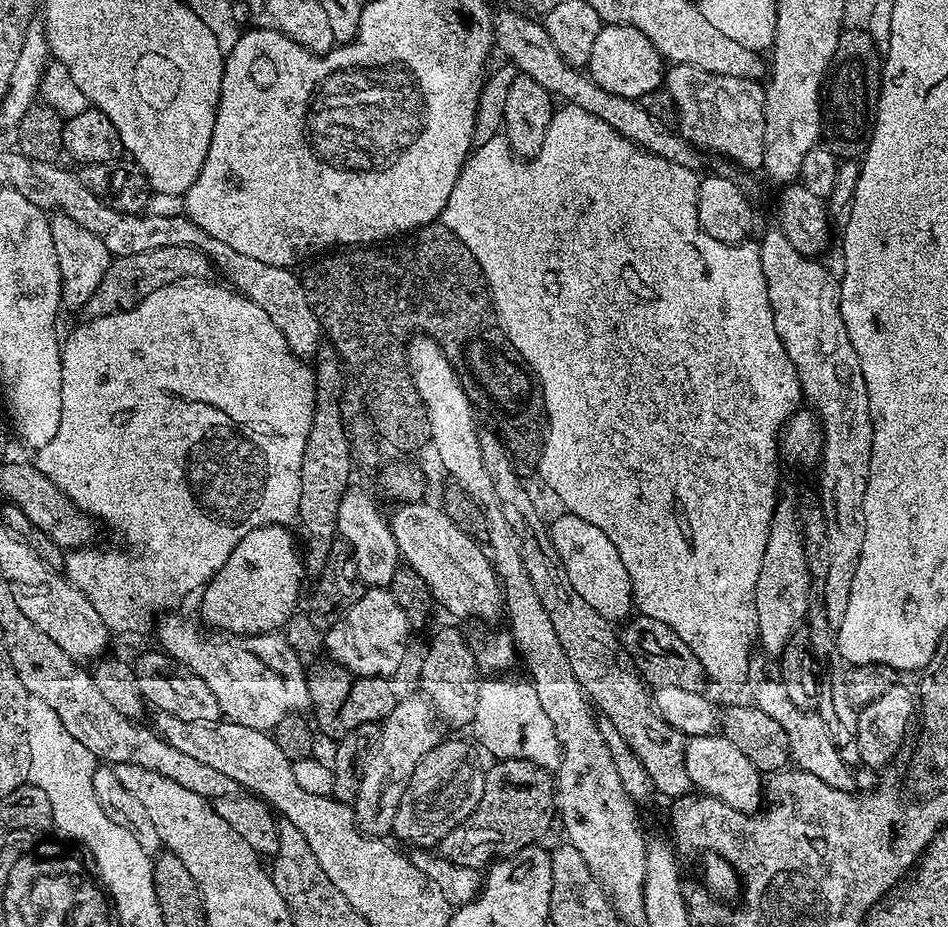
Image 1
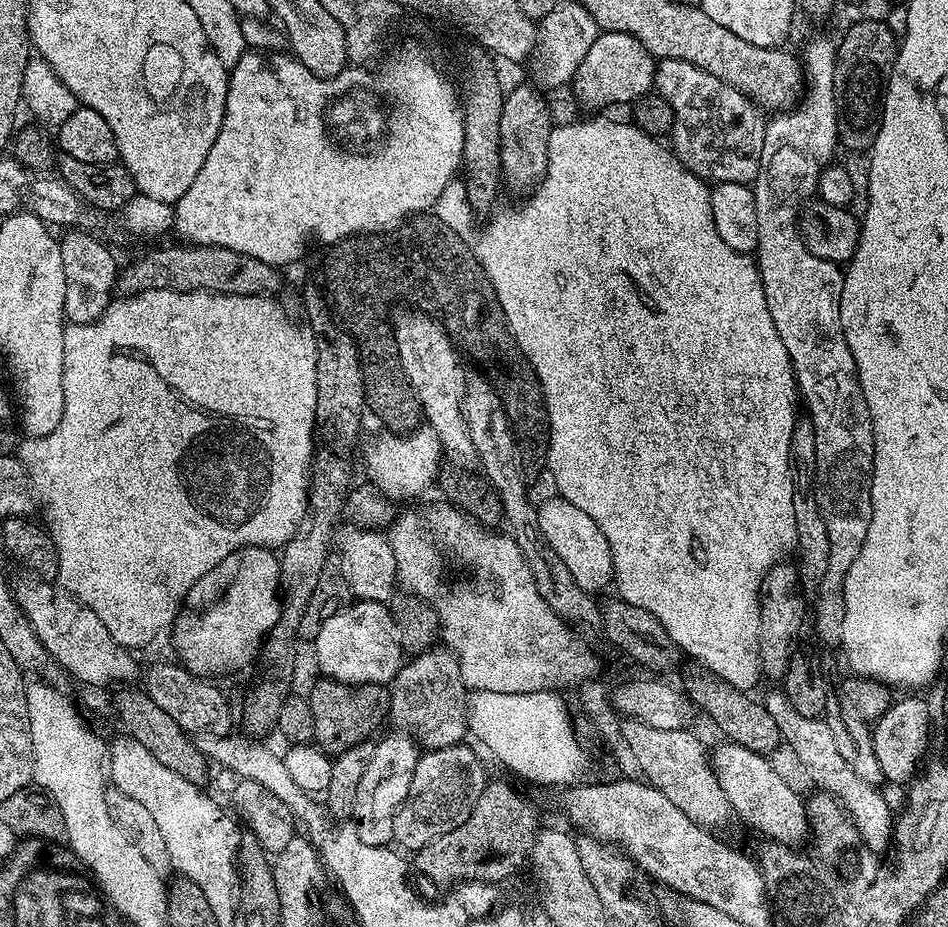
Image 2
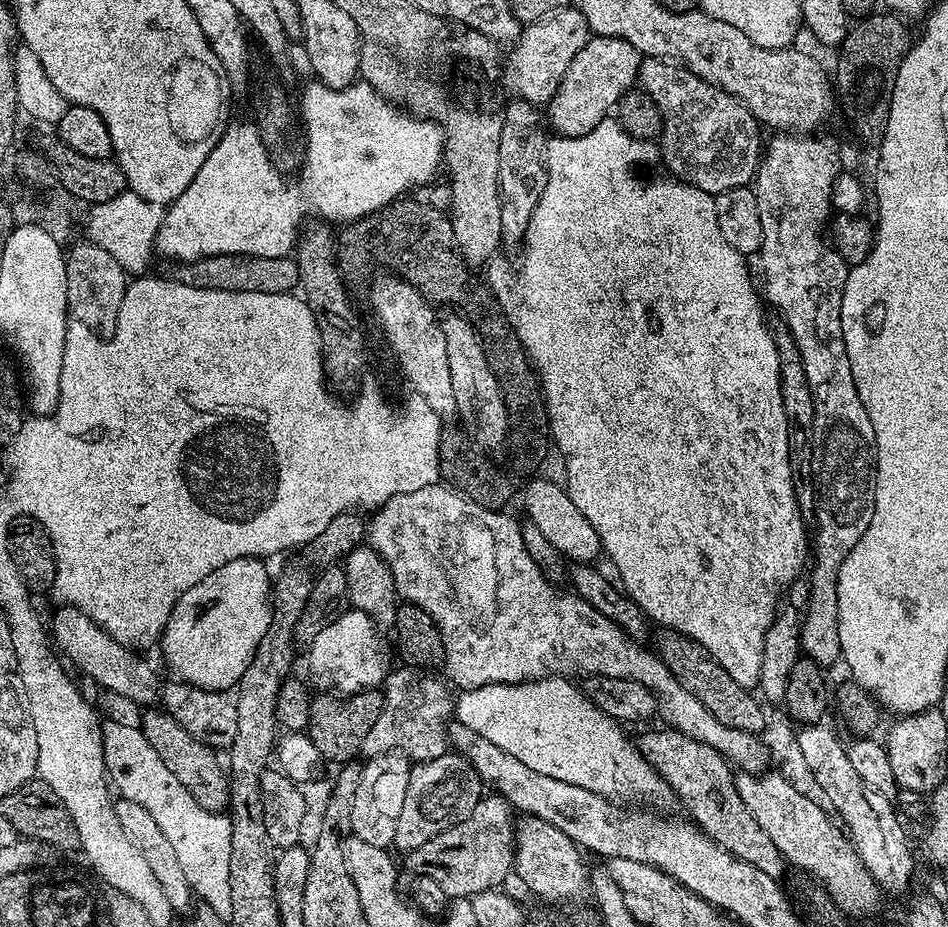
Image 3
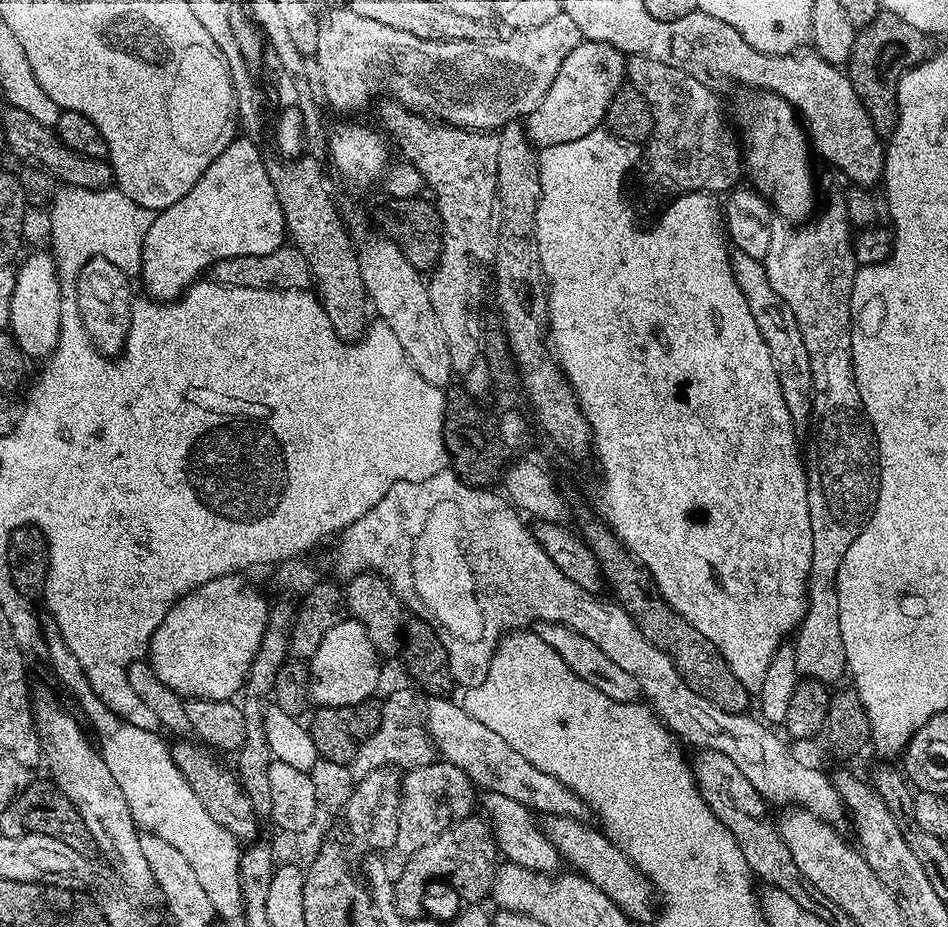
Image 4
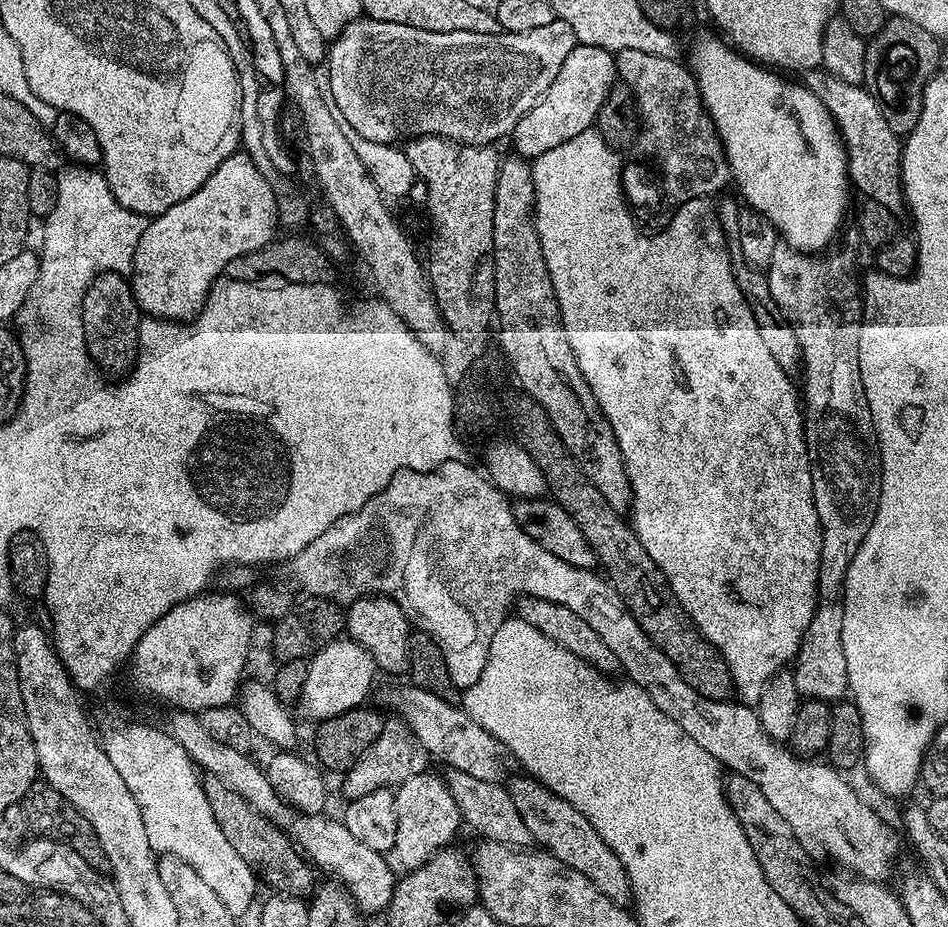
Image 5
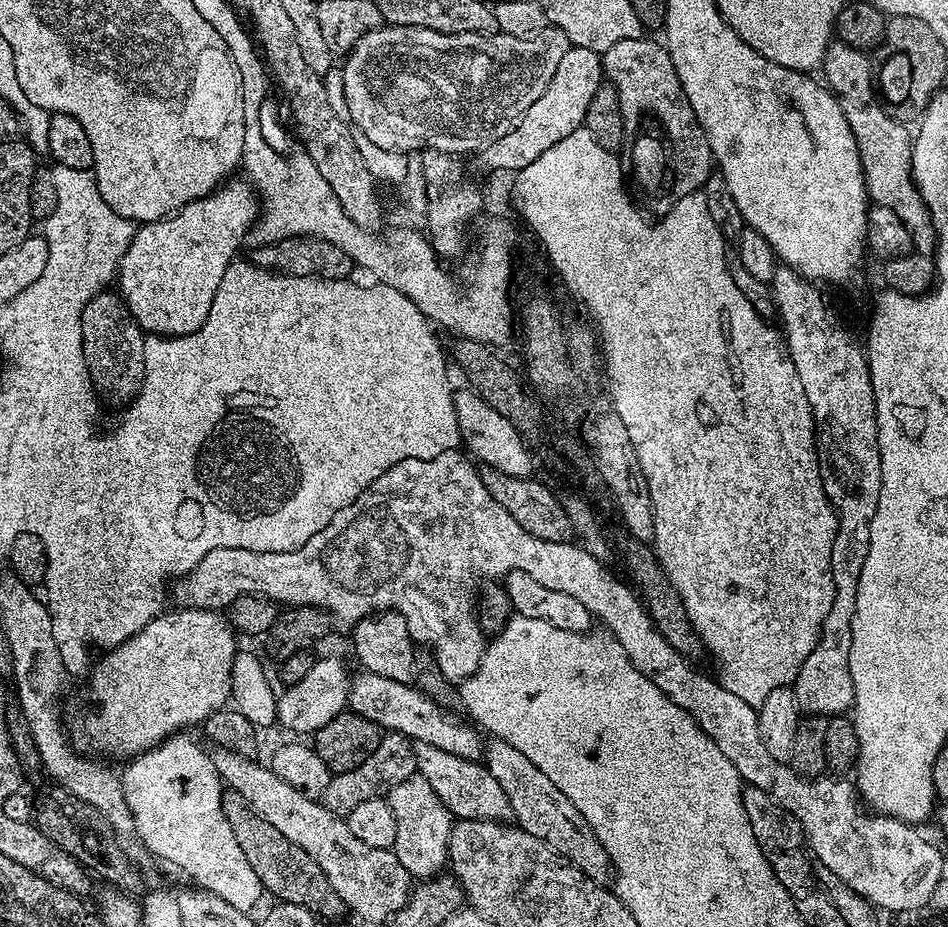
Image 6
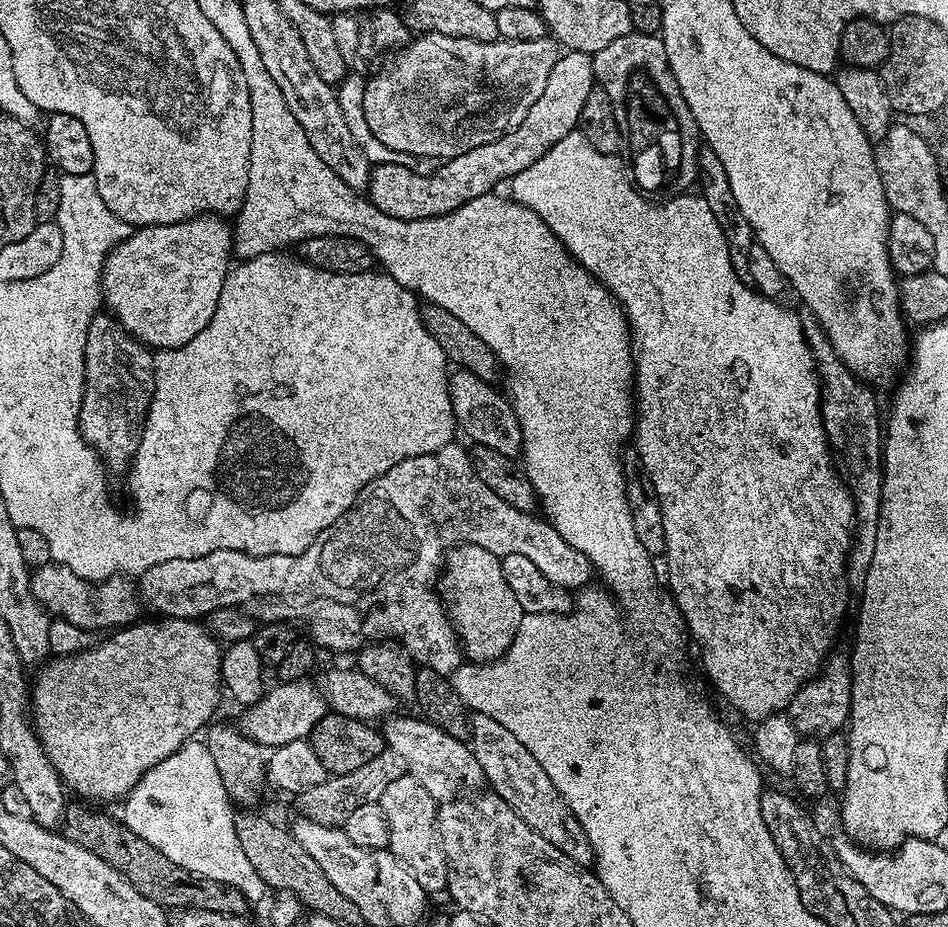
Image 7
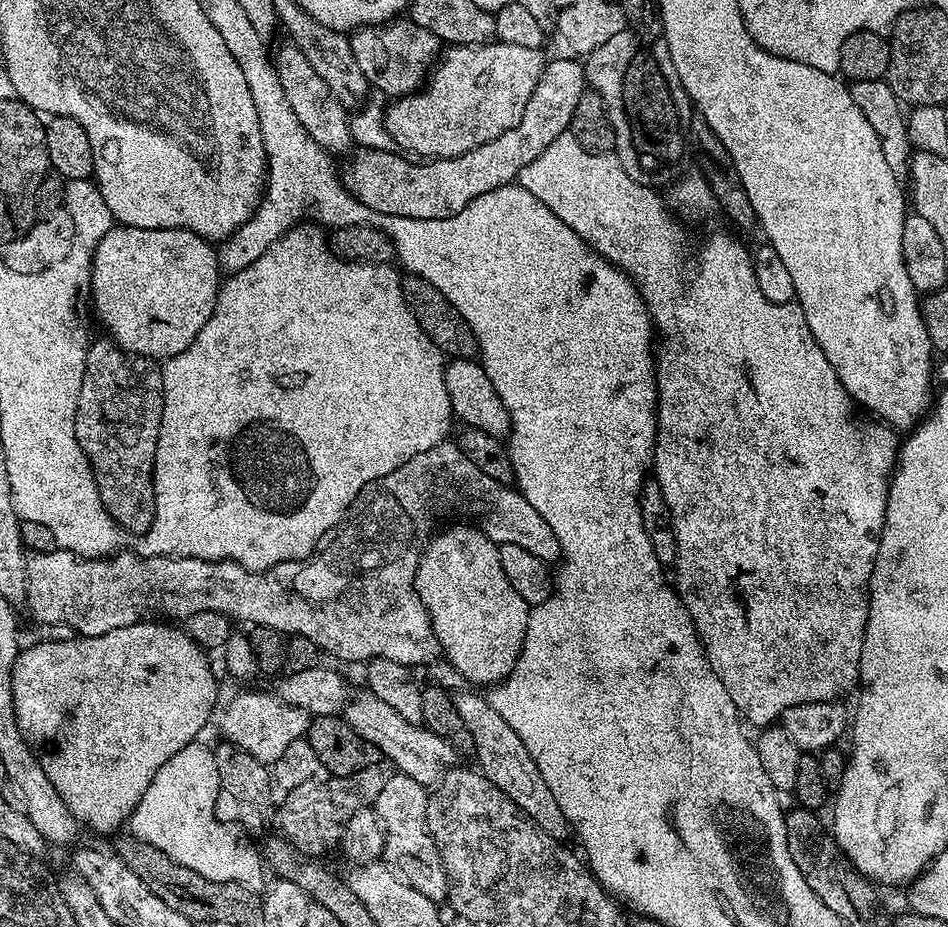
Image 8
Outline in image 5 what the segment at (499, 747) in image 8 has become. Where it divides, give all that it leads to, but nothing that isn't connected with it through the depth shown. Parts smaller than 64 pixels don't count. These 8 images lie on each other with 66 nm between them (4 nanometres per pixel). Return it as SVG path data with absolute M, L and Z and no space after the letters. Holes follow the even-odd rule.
M527 774L519 775L513 775L506 787L514 806L518 806L518 814L522 814L522 822L526 822L526 830L530 830L533 841L541 849L566 862L566 866L578 870L578 874L586 874L586 878L590 878L590 882L594 882L594 886L598 886L598 890L602 890L606 898L610 898L615 904L627 905L632 900L632 883L626 874L626 866L618 862L618 854L614 854L614 850L610 850L610 846L602 842L598 830L594 830L594 826L590 826L587 818L574 810L570 802L555 796L539 780Z

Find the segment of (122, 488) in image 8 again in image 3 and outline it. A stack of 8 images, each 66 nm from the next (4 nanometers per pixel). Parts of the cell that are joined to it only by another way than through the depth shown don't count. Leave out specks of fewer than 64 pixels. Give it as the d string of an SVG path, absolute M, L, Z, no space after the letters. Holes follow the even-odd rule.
M91 242L76 244L66 252L66 298L71 319L82 322L93 330L111 329L118 318L122 298L130 283L122 266L114 257L106 254L102 246Z

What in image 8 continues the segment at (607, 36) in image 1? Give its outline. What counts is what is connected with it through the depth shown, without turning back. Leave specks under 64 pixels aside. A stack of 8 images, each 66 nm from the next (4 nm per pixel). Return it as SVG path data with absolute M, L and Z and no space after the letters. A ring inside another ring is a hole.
M564 54L561 60L549 59L542 70L542 78L538 78L538 86L534 86L534 94L530 102L526 102L526 110L518 122L506 134L462 154L462 158L454 158L452 164L432 164L421 168L412 168L404 164L404 159L396 156L380 156L380 152L368 152L368 156L360 156L357 160L348 160L346 164L349 190L354 196L364 196L367 204L376 204L384 212L408 212L408 216L420 216L424 220L428 216L444 216L444 212L457 212L460 204L472 200L472 196L483 194L484 188L500 186L500 180L507 184L513 183L519 177L521 170L530 166L538 154L550 146L559 136L565 135L571 129L574 109L578 106L578 98L586 91L584 65L579 59Z

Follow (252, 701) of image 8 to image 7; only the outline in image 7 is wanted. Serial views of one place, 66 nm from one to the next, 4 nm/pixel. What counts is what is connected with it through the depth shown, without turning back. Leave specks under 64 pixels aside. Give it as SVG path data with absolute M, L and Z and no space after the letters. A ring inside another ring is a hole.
M289 679L287 682L277 683L277 688L269 687L259 702L243 709L244 717L238 720L239 727L251 740L256 740L265 749L271 750L282 746L286 742L295 740L308 740L312 735L314 726L326 714L326 701L321 689L311 684L311 679Z

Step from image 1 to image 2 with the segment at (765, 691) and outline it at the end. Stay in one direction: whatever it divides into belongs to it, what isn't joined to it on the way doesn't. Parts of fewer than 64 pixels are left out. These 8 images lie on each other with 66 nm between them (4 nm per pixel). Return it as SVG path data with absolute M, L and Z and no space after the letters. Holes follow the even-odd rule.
M783 690L766 693L762 696L762 703L774 718L774 726L778 726L781 741L792 747L805 774L817 784L815 787L833 796L836 803L844 809L848 819L856 827L859 843L869 852L884 854L887 848L889 851L894 840L894 812L892 816L883 794L879 792L881 789L858 778L849 763L841 757L826 720L818 716L806 718L806 714L798 714L798 710L794 710L794 702L790 702Z

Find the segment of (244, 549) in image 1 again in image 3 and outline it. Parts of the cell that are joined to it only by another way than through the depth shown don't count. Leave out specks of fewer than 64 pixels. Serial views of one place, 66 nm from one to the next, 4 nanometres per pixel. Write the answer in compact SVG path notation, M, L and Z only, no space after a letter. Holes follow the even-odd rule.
M254 556L234 558L234 562L218 566L177 598L158 641L175 679L215 692L228 692L240 683L258 642L262 642L262 634L270 626L274 580L268 577L264 564L263 559Z

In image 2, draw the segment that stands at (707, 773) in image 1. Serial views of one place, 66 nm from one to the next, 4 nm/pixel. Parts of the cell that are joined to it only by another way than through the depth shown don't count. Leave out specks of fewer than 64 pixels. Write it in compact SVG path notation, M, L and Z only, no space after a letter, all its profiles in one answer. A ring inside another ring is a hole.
M720 742L710 752L710 763L722 786L722 794L730 802L733 813L741 816L752 828L757 828L774 842L792 842L800 831L806 828L806 804L800 796L784 781L784 776L771 764L767 755L746 750L746 746L731 742Z

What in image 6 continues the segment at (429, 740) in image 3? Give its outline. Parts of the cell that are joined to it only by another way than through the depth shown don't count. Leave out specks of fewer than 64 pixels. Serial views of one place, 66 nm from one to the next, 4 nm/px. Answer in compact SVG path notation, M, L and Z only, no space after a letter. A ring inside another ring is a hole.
M385 733L378 744L378 748L366 758L362 765L354 771L335 773L330 783L323 792L321 801L325 808L339 816L346 816L350 810L361 802L379 799L398 783L404 782L406 778L415 775L416 753L413 743L400 733Z

